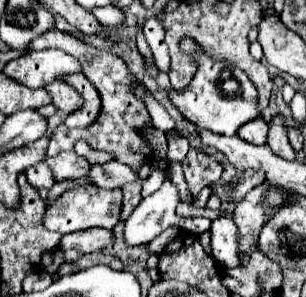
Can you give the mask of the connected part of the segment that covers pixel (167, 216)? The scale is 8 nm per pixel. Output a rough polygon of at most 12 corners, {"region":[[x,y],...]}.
{"region":[[166,179],[126,219],[128,245],[150,243],[177,225],[201,235],[211,220],[180,221],[178,187]]}

